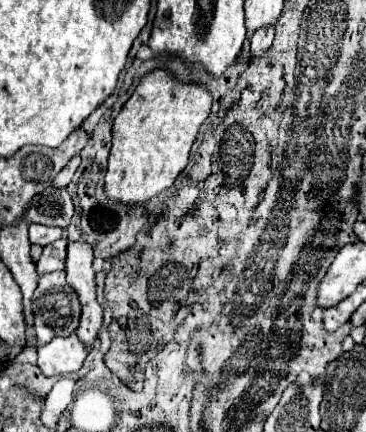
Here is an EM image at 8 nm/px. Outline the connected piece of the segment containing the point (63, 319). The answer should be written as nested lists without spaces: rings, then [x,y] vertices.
[[[64,272],[40,276],[32,296],[34,332],[44,344],[54,336],[70,336],[80,320],[80,304],[76,292],[66,284]]]

